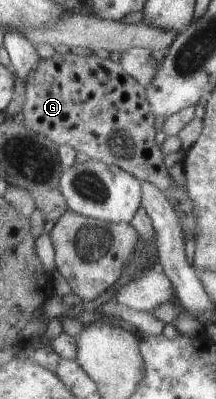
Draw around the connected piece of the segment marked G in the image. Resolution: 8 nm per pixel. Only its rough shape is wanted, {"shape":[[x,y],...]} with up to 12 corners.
{"shape":[[95,53],[40,59],[30,131],[194,205],[168,175],[145,87]]}

